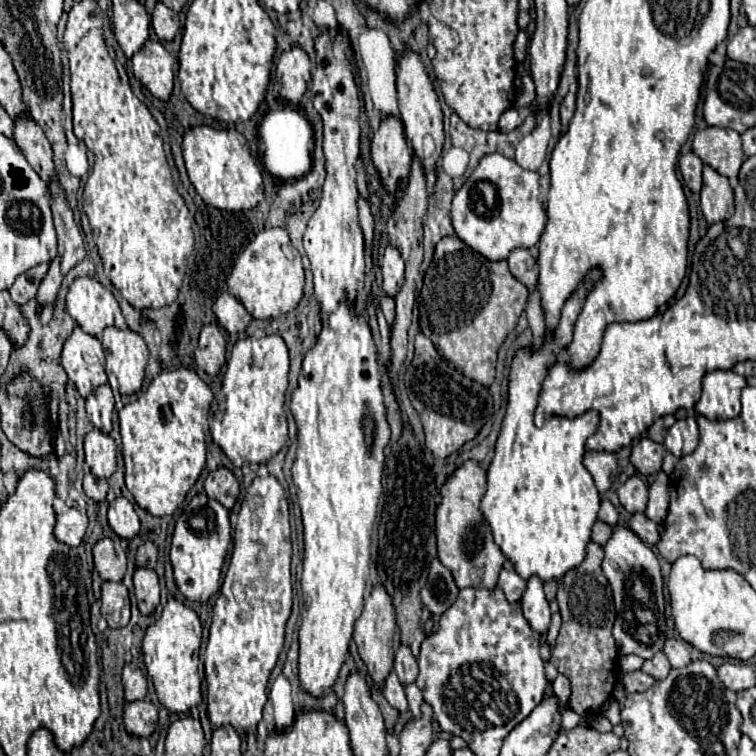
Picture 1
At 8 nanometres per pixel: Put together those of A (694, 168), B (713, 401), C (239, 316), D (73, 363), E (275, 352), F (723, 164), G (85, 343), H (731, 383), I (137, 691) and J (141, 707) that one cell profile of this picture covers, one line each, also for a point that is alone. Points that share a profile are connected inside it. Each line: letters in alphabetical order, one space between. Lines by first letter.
A
B H
C
D G
E
F
I
J

